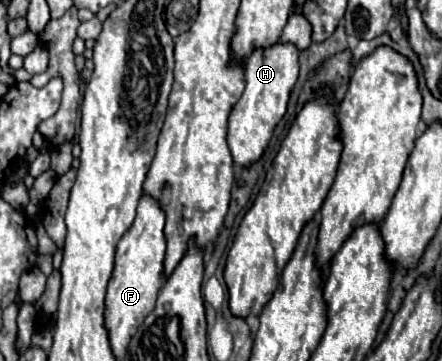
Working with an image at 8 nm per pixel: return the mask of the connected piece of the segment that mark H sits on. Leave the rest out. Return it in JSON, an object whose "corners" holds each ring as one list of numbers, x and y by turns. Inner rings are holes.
{"corners":[[275,44,263,50,259,48,245,62,245,92,229,116,229,132,227,132,227,142,235,164,249,168,263,156,267,144,271,142,275,126,287,112,287,102,297,82,297,76,299,76,299,50,293,44]]}

